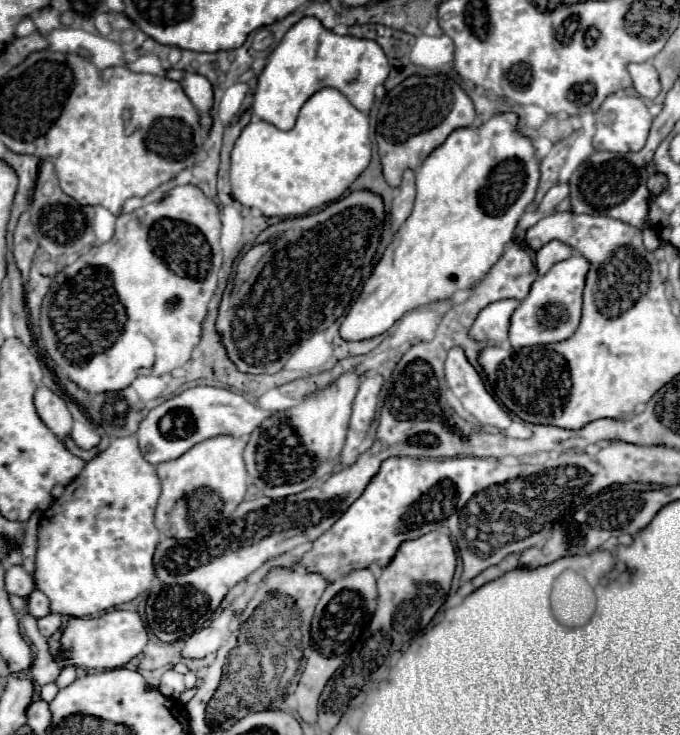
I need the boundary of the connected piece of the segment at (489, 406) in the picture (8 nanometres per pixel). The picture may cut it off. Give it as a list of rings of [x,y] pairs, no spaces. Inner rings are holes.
[[[454,347],[452,351],[447,353],[444,361],[444,379],[440,383],[440,395],[444,395],[448,407],[452,407],[454,413],[460,419],[464,419],[470,425],[482,427],[486,433],[521,439],[530,437],[530,423],[522,421],[514,413],[500,407],[494,396],[486,391],[480,373],[468,363],[468,359],[466,359],[466,355],[464,355],[464,351],[460,347]],[[506,413],[508,413],[509,417]]]

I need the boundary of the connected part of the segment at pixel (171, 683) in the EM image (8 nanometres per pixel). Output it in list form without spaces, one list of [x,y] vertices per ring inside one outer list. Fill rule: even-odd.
[[[166,671],[160,679],[160,693],[164,697],[174,697],[174,699],[180,699],[180,695],[186,691],[186,685],[184,685],[184,675],[182,673],[176,673],[176,671]]]

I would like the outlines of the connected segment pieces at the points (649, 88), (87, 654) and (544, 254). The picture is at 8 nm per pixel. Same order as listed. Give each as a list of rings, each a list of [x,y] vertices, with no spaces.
[[[632,63],[628,67],[632,81],[634,81],[634,89],[638,91],[640,97],[644,99],[656,99],[660,93],[660,79],[658,79],[658,71],[652,65],[646,63]]]
[[[116,609],[116,611],[108,611],[108,613],[104,613],[100,617],[92,617],[92,619],[68,617],[68,625],[66,625],[64,635],[62,635],[64,651],[60,651],[56,655],[56,659],[60,665],[76,665],[76,667],[80,665],[86,669],[118,669],[118,667],[124,667],[130,659],[134,659],[138,653],[142,653],[146,643],[148,643],[148,631],[146,631],[142,617],[136,611]]]
[[[546,243],[542,249],[536,251],[536,267],[540,275],[546,275],[546,271],[550,271],[550,267],[554,263],[560,263],[562,259],[568,259],[570,255],[574,255],[572,247],[566,247],[566,243]]]

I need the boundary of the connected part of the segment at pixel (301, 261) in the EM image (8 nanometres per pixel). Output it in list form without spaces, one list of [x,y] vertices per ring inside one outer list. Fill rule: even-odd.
[[[354,191],[348,197],[344,197],[342,201],[336,201],[332,205],[328,205],[320,213],[306,215],[306,217],[296,217],[296,219],[286,219],[286,221],[280,221],[280,223],[270,225],[268,229],[264,229],[254,241],[274,241],[274,243],[270,245],[270,249],[266,251],[266,255],[256,263],[252,275],[238,287],[238,291],[236,291],[234,297],[230,295],[230,291],[232,291],[234,285],[226,287],[224,297],[222,297],[222,305],[220,305],[220,313],[218,313],[218,321],[216,321],[216,329],[224,337],[224,345],[228,349],[228,355],[236,363],[236,367],[240,371],[244,371],[244,373],[278,373],[278,371],[282,371],[282,367],[286,365],[286,361],[290,359],[290,355],[294,353],[292,345],[300,343],[306,335],[312,335],[314,331],[322,331],[322,329],[330,327],[340,315],[344,315],[346,309],[350,307],[350,299],[358,291],[358,271],[364,271],[364,267],[368,267],[372,263],[372,255],[376,253],[382,227],[384,227],[384,203],[382,203],[382,199],[378,195],[374,195],[374,193],[370,193],[370,191]]]

